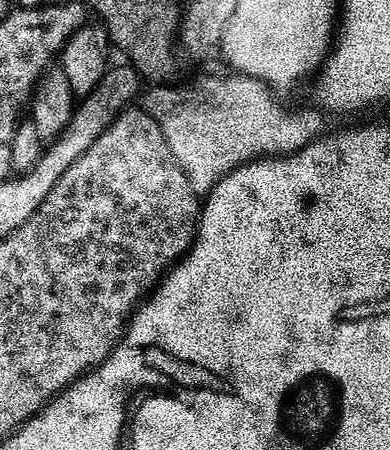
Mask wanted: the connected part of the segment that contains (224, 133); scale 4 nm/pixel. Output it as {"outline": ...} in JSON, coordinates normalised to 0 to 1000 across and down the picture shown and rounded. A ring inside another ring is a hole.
{"outline":[[[585,167],[526,169],[518,178],[479,189],[477,196],[392,191],[367,224],[372,247],[387,253],[387,262],[397,262],[397,271],[408,271],[454,367],[479,387],[487,413],[515,440],[533,436],[572,393],[600,382],[621,364],[644,364],[651,356],[672,351],[754,347],[767,333],[821,311],[838,293],[833,284],[838,258],[831,247],[810,238],[782,240],[774,249],[762,240],[728,240],[710,224],[718,222],[713,207],[687,187],[641,169]]]}

